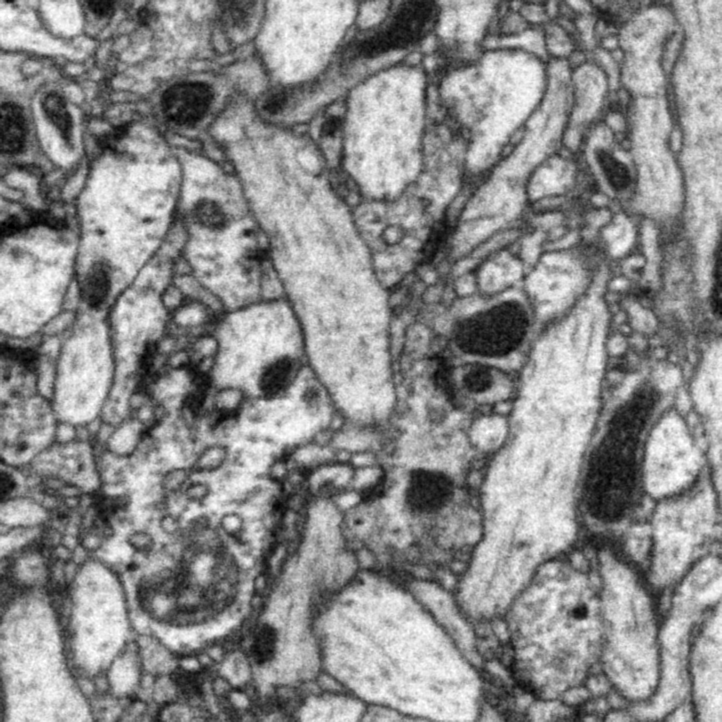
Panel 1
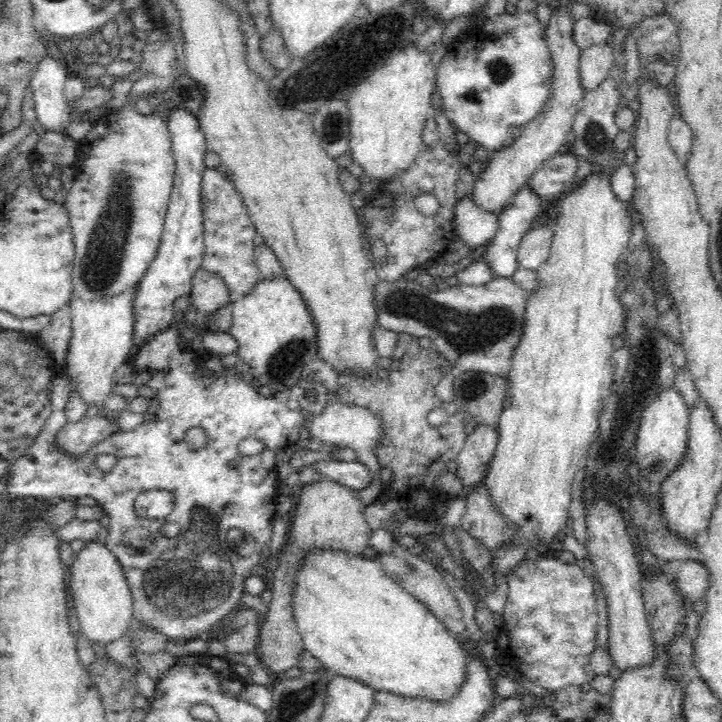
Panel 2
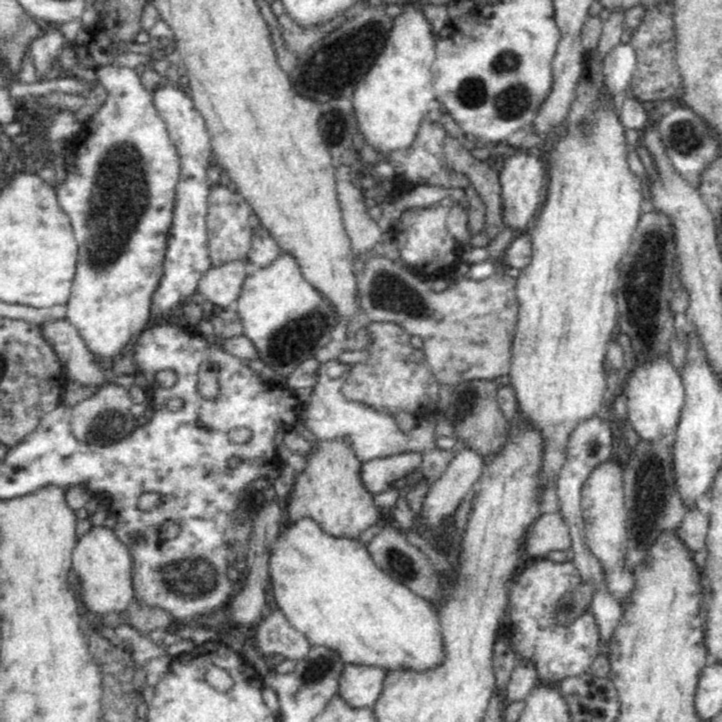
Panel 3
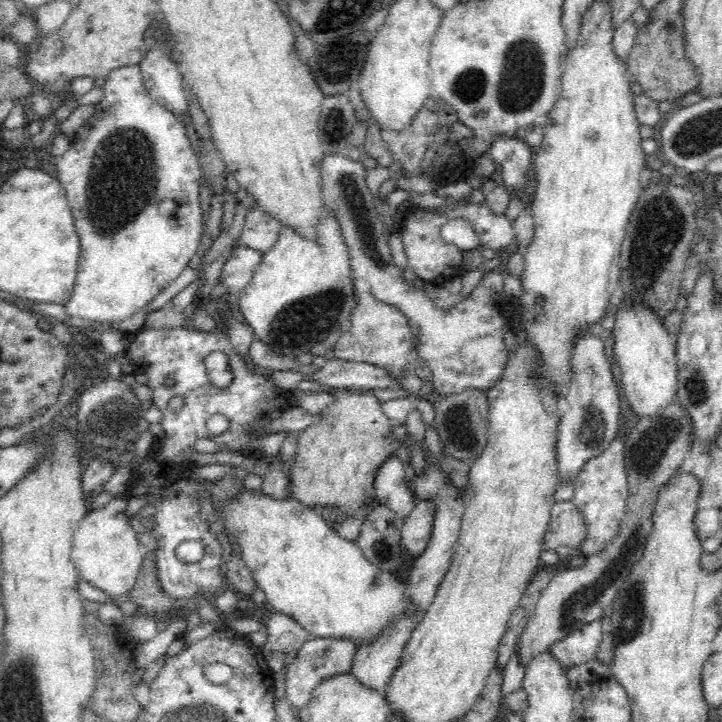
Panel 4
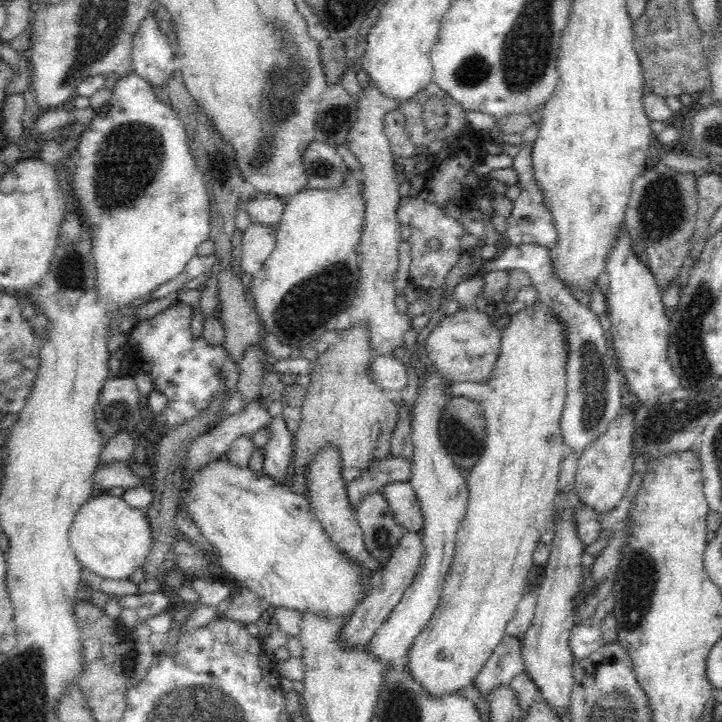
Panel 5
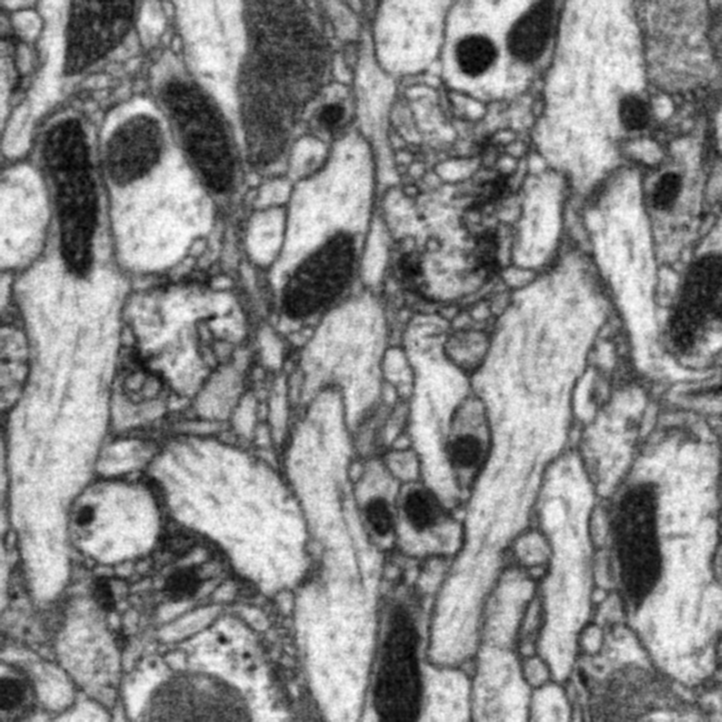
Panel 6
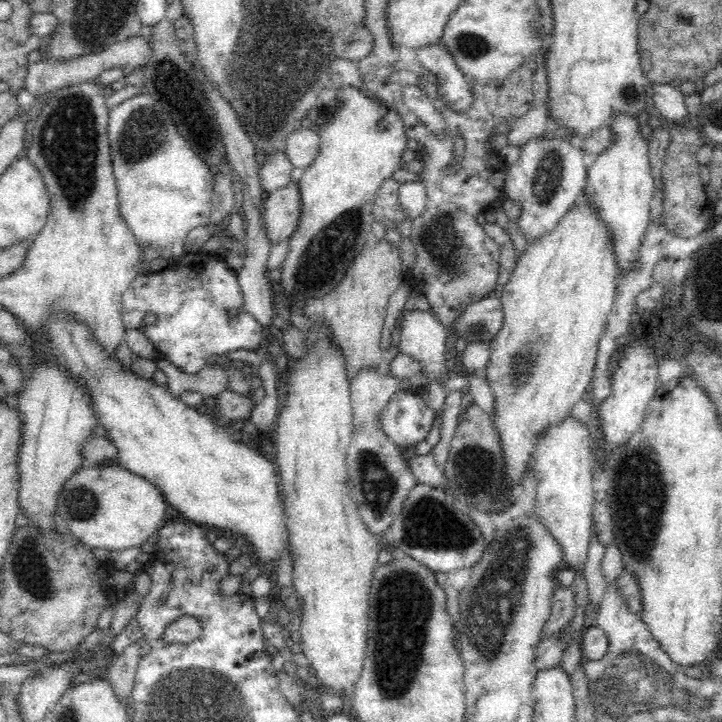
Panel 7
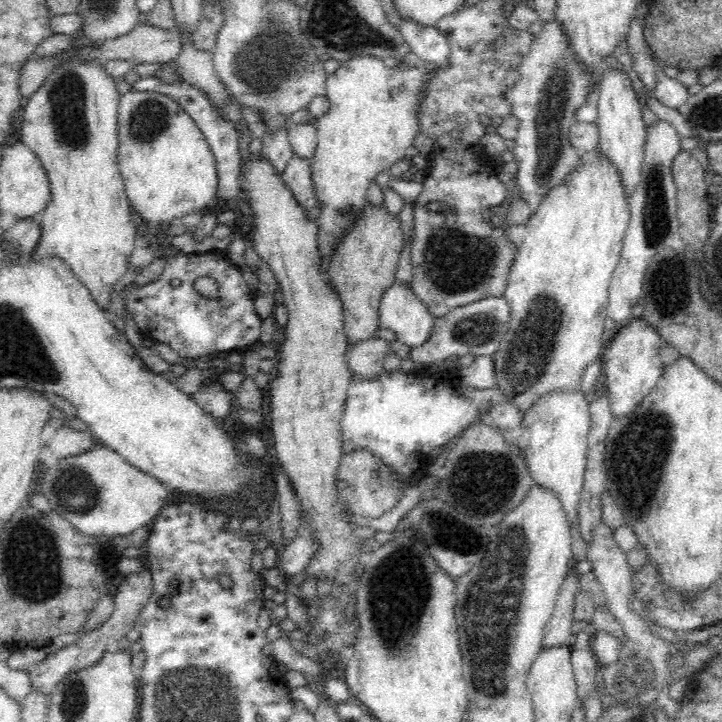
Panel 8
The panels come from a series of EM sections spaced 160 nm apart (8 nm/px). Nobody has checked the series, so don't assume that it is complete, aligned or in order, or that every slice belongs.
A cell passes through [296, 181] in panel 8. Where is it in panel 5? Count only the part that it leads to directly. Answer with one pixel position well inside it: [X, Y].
[258, 241]

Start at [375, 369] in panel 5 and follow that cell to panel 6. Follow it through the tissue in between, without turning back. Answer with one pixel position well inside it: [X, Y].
[396, 369]

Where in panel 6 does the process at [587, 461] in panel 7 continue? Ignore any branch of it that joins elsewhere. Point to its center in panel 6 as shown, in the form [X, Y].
[565, 503]

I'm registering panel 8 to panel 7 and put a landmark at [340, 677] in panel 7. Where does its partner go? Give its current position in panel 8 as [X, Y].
[340, 677]

